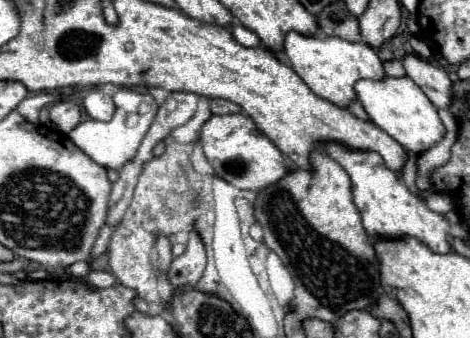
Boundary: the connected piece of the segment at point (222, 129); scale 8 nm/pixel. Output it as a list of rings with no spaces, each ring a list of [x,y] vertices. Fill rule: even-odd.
[[[212,115],[200,129],[198,137],[208,163],[214,167],[216,175],[238,189],[260,191],[266,185],[274,185],[288,173],[288,165],[282,159],[278,147],[256,129],[250,117],[236,115]]]

